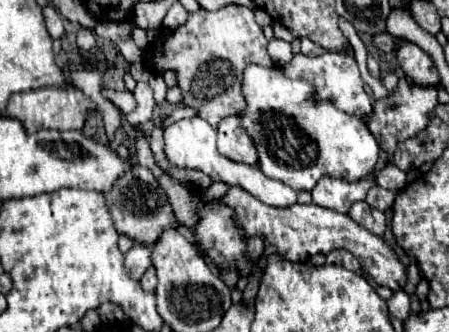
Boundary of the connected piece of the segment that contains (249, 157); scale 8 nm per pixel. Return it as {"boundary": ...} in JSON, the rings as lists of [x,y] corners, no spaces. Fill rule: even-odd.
{"boundary":[[[225,117],[217,127],[217,149],[231,161],[255,165],[257,151],[251,139],[247,137],[245,129],[239,123],[239,117]]]}

